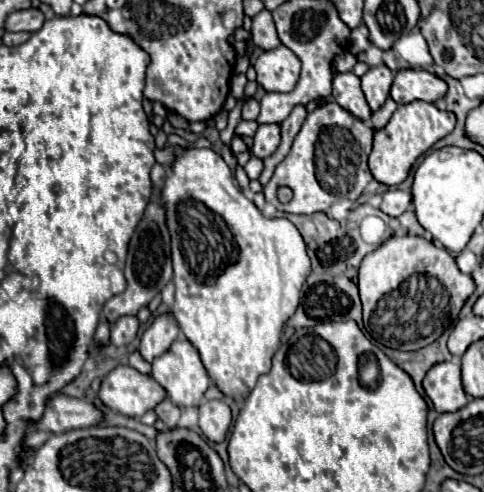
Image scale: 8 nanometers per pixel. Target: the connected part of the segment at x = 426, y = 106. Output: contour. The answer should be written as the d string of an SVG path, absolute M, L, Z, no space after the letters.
M412 101L408 105L400 105L390 117L388 125L374 133L374 147L368 157L368 165L374 179L388 187L400 185L408 177L408 171L414 165L414 161L422 153L426 153L436 141L446 137L454 129L454 123L456 123L454 113L440 111L434 103Z

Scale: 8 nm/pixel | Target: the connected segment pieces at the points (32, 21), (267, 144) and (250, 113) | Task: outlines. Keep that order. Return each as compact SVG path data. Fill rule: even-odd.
M24 9L24 11L14 11L12 15L6 17L4 29L18 33L18 31L38 31L44 23L44 15L38 9Z
M264 125L264 127L258 127L250 153L258 159L266 159L276 151L278 145L280 145L280 127L278 125Z
M248 99L242 107L242 119L244 121L254 121L258 117L258 113L260 113L260 103L254 101L254 99Z

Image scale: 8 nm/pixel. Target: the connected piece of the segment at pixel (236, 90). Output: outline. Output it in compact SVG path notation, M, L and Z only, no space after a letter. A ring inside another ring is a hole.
M245 74L235 75L231 79L230 94L236 99L240 99L244 96L245 85L248 82Z

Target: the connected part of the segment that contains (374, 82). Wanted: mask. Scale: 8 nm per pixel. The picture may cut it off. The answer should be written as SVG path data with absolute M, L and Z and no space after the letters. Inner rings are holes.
M384 63L368 69L368 73L362 75L362 91L364 91L366 101L372 111L378 111L386 103L386 99L390 95L392 79L394 79L392 71Z

